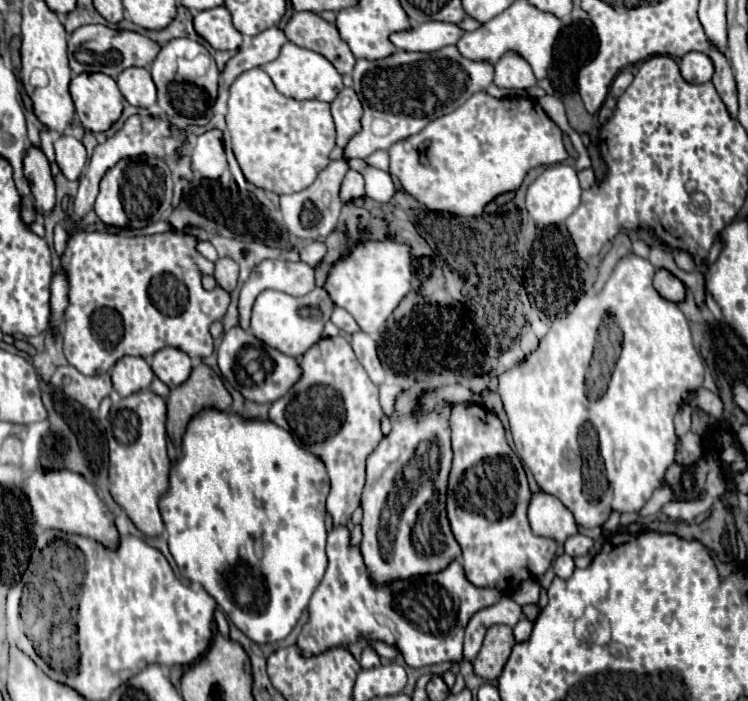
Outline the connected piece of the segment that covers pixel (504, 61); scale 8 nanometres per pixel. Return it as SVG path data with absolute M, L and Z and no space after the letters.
M506 53L494 67L494 85L506 89L530 89L536 85L536 77L520 55Z

